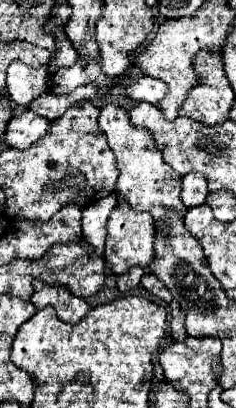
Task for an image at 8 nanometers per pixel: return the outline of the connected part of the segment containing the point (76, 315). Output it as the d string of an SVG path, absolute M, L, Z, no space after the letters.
M34 281L32 285L34 285L34 295L30 301L34 303L34 307L44 309L52 305L58 317L66 323L78 323L92 309L90 303L72 295L64 285L46 285L44 281Z

